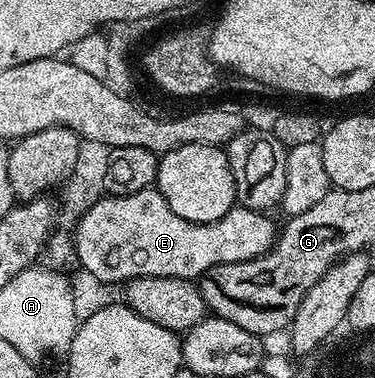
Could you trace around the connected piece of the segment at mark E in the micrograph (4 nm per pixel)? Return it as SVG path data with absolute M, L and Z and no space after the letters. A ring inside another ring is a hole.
M150 187L135 195L126 197L101 196L87 212L76 218L77 230L71 233L75 261L78 261L97 281L106 281L109 285L120 286L136 277L188 277L200 278L211 267L236 261L250 261L262 257L273 246L275 225L272 216L255 209L235 207L223 215L223 219L211 223L191 223L187 219L179 219L171 207L167 207L167 199Z

